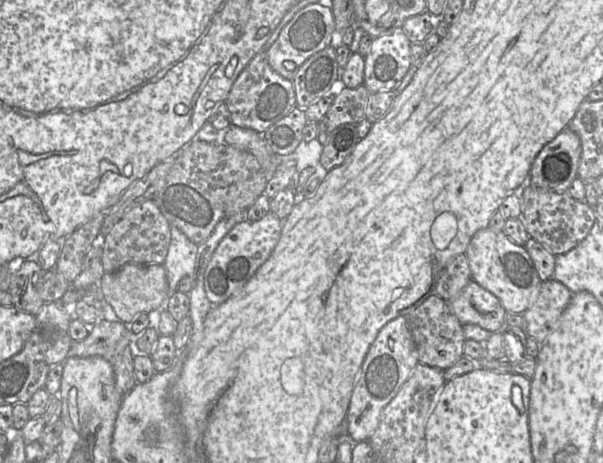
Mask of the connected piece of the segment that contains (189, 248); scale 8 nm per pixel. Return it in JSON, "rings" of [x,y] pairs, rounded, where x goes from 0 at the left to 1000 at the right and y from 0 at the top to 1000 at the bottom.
{"rings":[[[284,486],[284,521],[270,568],[284,631],[294,626],[303,598],[322,598],[328,533],[292,488]]]}

